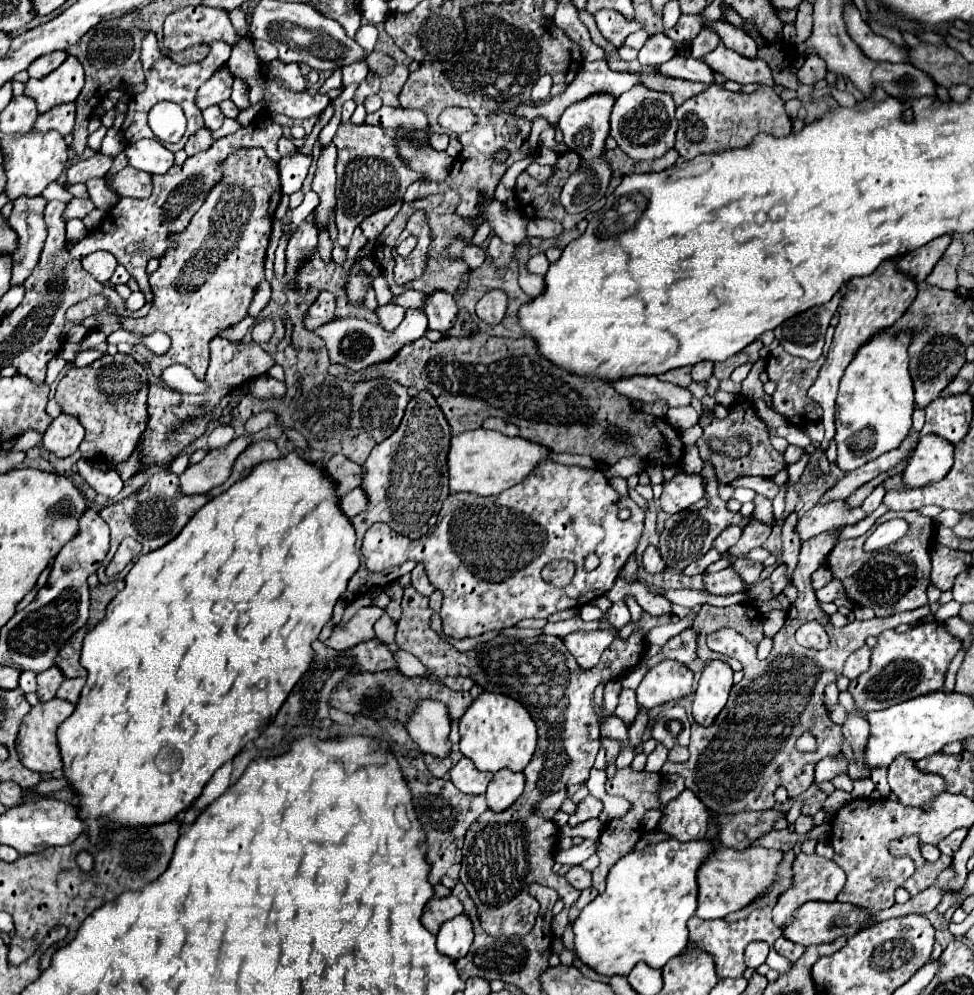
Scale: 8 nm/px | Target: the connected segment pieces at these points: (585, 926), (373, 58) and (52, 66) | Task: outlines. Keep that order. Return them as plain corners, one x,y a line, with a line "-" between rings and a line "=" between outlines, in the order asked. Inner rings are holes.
676,838
656,844
656,854
640,850
620,858
608,874
606,890
592,900
580,916
572,922
574,928
574,952
582,964
596,970
602,976
628,976
638,962
646,962
652,968
662,968
670,958
684,952
688,944
688,918
696,912
696,872
704,858
712,854
712,840
678,842
=
370,52
368,58
366,58
366,62
368,62
370,72
378,74
378,76
384,76
386,72
390,72
392,64
394,64
392,58
388,58
384,52
=
52,52
52,54
42,56
36,62
32,62
32,66
28,68
28,74
30,74
30,78
44,78
52,70
56,70
64,60
66,60
66,52

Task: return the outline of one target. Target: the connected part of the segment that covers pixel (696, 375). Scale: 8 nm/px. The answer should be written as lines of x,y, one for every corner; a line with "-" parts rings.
698,362
692,366
692,378
696,382
706,382
712,376
712,362

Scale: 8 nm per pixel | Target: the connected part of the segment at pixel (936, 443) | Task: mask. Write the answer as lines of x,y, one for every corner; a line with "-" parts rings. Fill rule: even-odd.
928,434
920,436
920,442
904,470
902,482
906,488
922,488
926,484
942,480
952,468
954,446
944,438

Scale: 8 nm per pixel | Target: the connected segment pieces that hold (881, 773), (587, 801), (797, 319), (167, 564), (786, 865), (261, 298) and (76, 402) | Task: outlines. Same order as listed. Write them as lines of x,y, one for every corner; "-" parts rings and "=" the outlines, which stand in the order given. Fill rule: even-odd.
884,767
873,768
871,771
871,779
875,784
876,789
880,792
883,798
888,797
890,786
887,781
887,769
=
588,796
578,804
578,810
576,810
574,816
570,816
568,824
578,826
578,824
582,824
582,822
586,822
590,818
596,818
600,812
602,812
602,802
598,798
594,798
594,796
=
836,294
828,304
814,306
786,320
782,326
774,328
774,336
780,342
780,346
792,356
800,356
806,360
820,358
824,346
824,334
830,324
830,318
838,308
838,302
840,294
=
296,452
280,460
258,464
250,476
202,506
188,526
184,526
182,534
178,534
178,538
174,538
168,546
138,558
126,576
124,590
112,598
104,618
84,638
80,664
88,672
88,680
80,692
80,700
72,716
64,720
56,732
64,762
64,778
80,798
80,814
84,814
84,822
88,822
84,828
90,842
100,842
100,830
104,830
104,822
116,822
116,826
148,826
156,822
170,822
202,794
206,782
224,762
232,760
246,742
252,742
260,736
260,730
264,730
270,718
276,716
294,684
308,670
312,662
310,644
318,638
324,624
330,622
332,608
346,590
346,584
358,566
360,560
356,554
356,532
350,520
338,508
336,484
324,474
324,470
304,462
-
260,680
266,680
262,690
256,688
=
789,850
784,853
783,859
778,866
778,880
774,882
774,886
770,886
768,890
768,906
774,906
776,904
776,898
780,892
784,892
792,882
792,864
794,861
795,855
793,850
=
262,280
260,286
256,286
256,296
252,298
252,306
248,306
248,314
258,316
260,310
268,304
268,300
270,300
270,284
268,280
=
106,354
84,368
72,366
58,382
54,394
62,412
74,414
86,430
84,440
80,444
82,458
98,466
116,466
134,452
134,442
140,438
140,432
146,430
146,396
146,370
132,356
126,354

